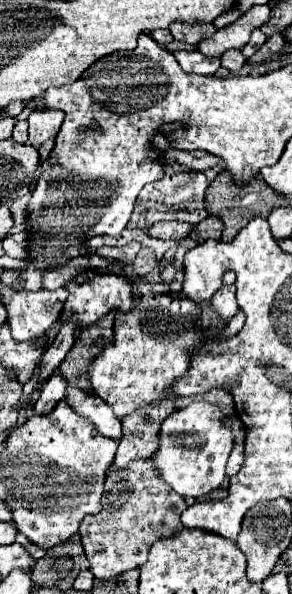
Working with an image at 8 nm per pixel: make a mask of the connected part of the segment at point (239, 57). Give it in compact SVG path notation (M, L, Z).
M227 50L223 56L221 56L221 66L229 72L237 72L241 66L245 64L245 56L241 50Z

